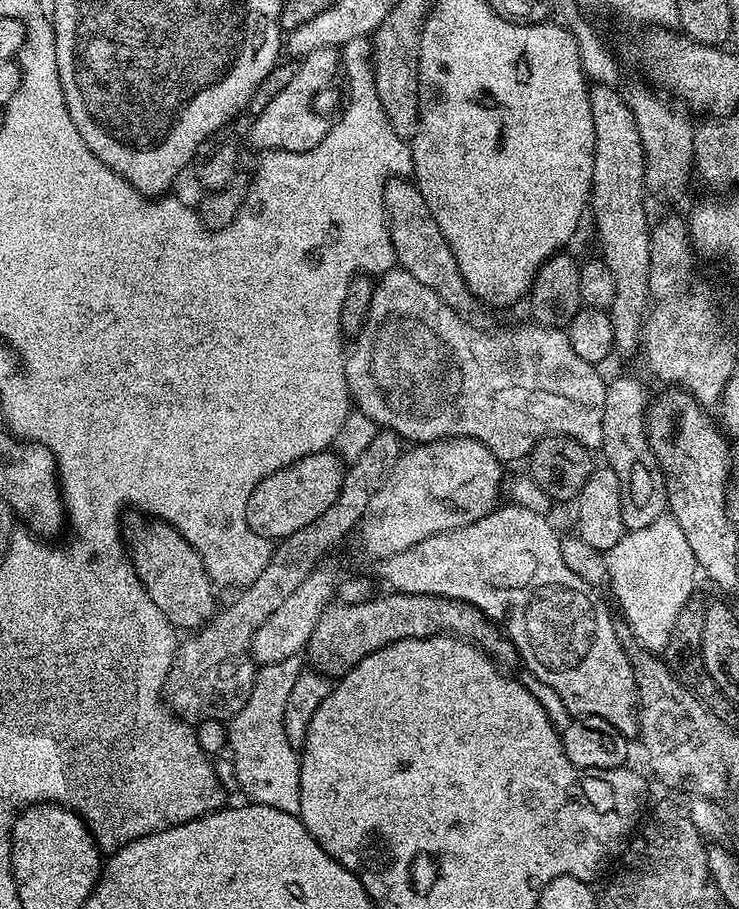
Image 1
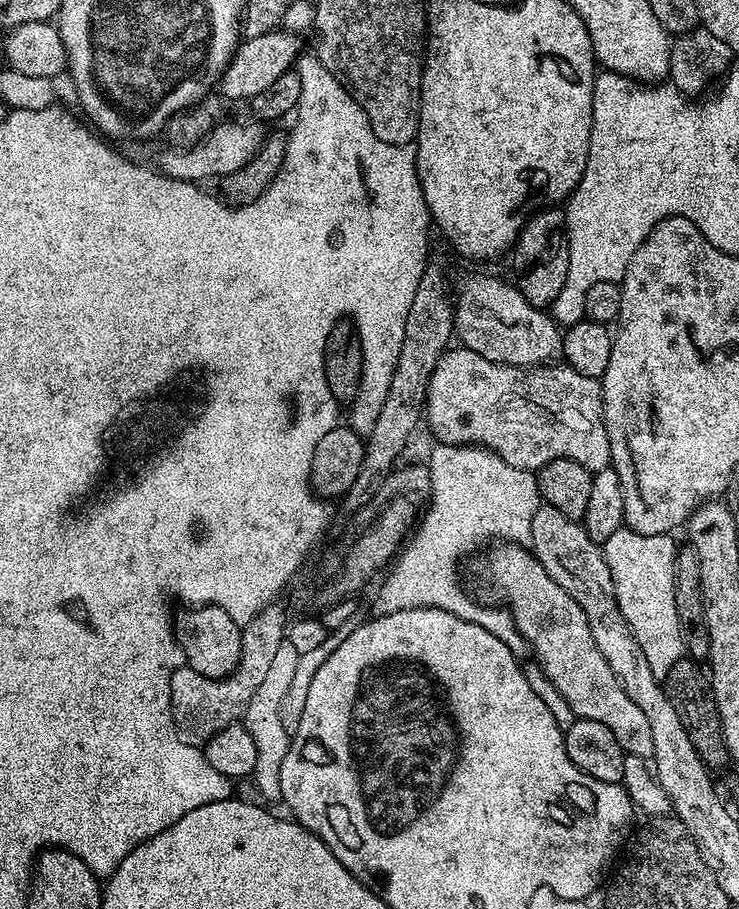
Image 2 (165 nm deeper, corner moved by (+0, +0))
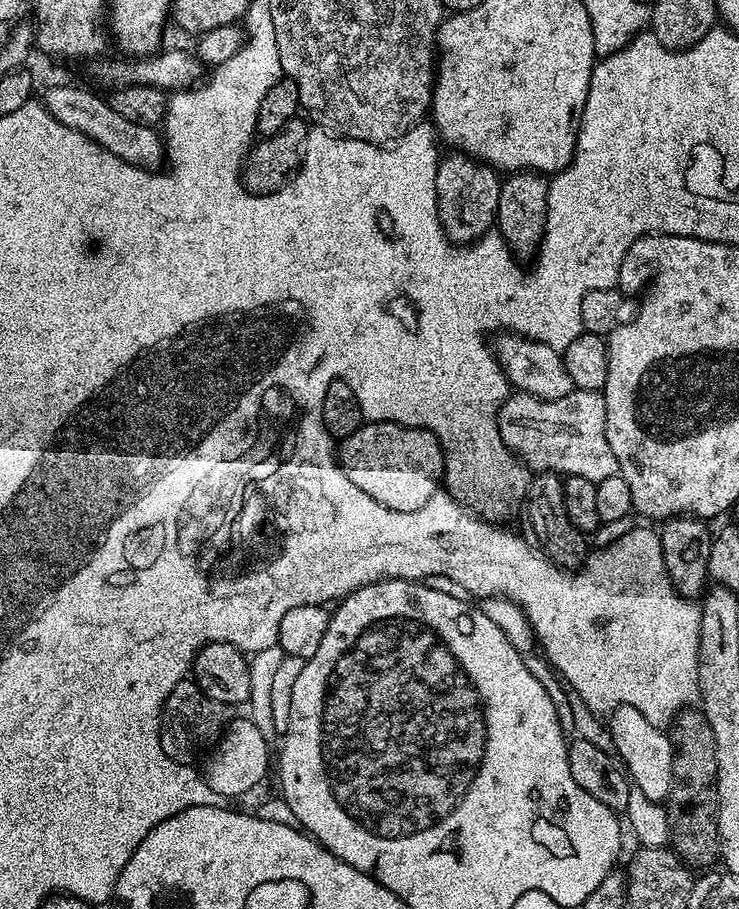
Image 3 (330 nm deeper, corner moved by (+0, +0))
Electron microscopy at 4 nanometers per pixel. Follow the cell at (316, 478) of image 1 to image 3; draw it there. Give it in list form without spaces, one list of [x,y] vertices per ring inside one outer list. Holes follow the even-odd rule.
[[[376,418],[361,424],[354,434],[343,437],[338,444],[338,460],[350,482],[358,486],[358,490],[366,490],[374,502],[382,506],[390,506],[390,510],[418,510],[430,502],[430,498],[441,491],[444,478],[444,451],[433,432],[425,428],[408,428],[404,424],[395,424]]]

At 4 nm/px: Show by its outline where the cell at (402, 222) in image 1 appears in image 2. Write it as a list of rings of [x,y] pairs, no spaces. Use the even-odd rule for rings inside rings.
[[[468,276],[454,292],[454,336],[463,347],[490,358],[490,362],[509,364],[519,368],[535,368],[555,361],[563,353],[564,338],[555,319],[545,309],[526,302],[515,283],[507,284],[496,276]]]

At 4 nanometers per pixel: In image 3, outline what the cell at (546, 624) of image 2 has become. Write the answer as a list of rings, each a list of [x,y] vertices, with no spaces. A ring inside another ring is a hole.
[[[619,704],[607,717],[608,732],[614,738],[616,756],[622,765],[629,781],[648,799],[657,802],[668,800],[672,789],[672,741],[667,731],[655,728],[646,722],[646,714],[642,710],[634,710],[634,706]]]

